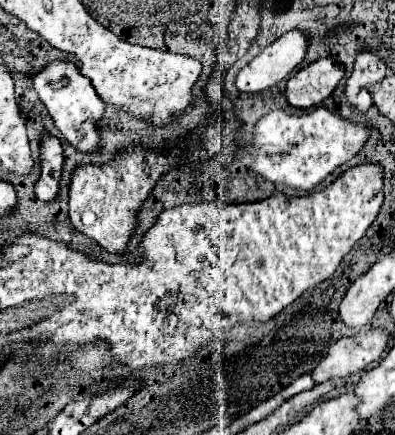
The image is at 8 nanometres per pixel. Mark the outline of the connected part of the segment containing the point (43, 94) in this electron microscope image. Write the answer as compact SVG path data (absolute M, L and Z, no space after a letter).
M56 59L56 61L46 63L42 71L38 71L32 77L32 81L34 81L34 89L40 101L46 105L50 117L54 119L54 125L60 129L64 139L72 143L78 151L84 151L84 153L94 151L100 143L96 125L100 123L104 115L104 103L102 99L98 99L98 93L94 91L94 85L90 83L90 79L86 79L74 63Z

